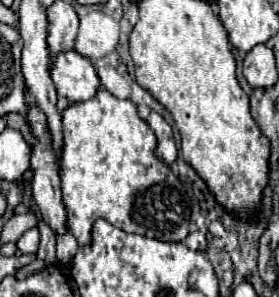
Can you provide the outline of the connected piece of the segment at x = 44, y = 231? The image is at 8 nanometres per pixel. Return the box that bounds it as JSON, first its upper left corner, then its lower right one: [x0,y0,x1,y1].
[37,220,57,264]

